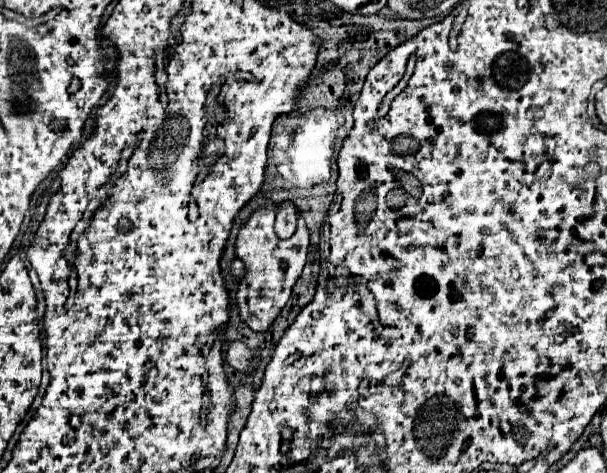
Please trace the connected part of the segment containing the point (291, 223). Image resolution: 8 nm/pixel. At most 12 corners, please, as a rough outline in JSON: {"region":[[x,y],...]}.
{"region":[[290,202],[276,214],[276,234],[290,238],[298,224],[296,208]]}

